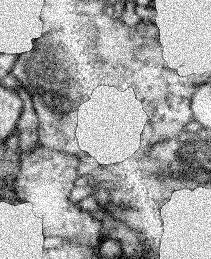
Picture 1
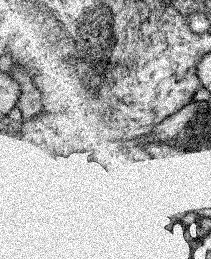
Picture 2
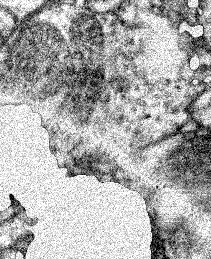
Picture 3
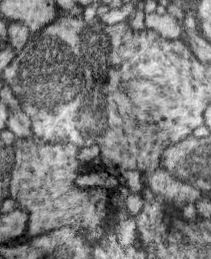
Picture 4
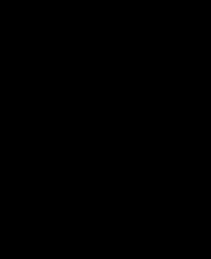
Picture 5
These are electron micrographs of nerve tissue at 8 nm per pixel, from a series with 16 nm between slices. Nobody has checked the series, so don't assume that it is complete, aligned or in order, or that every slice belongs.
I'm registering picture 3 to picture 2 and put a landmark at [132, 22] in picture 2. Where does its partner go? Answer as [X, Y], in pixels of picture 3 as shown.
[122, 49]

